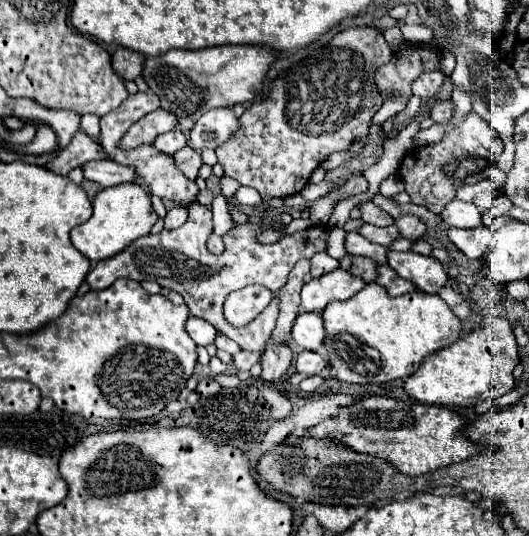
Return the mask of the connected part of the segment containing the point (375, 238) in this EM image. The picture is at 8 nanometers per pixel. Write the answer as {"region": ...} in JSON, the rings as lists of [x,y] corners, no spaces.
{"region":[[[362,223],[362,227],[356,229],[362,237],[370,239],[372,243],[378,243],[378,245],[384,245],[388,247],[398,235],[398,229],[396,227],[374,227],[374,225],[368,225],[368,223]]]}

